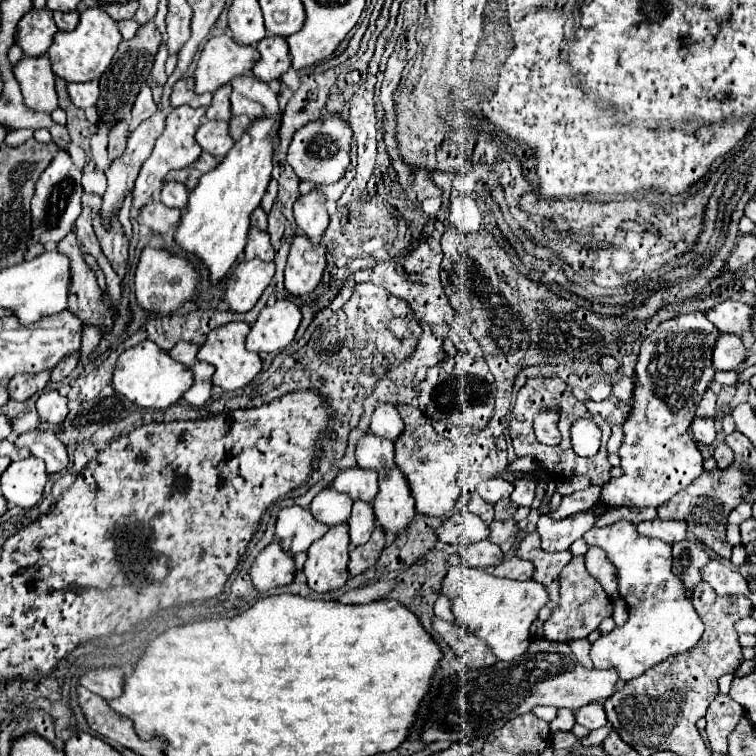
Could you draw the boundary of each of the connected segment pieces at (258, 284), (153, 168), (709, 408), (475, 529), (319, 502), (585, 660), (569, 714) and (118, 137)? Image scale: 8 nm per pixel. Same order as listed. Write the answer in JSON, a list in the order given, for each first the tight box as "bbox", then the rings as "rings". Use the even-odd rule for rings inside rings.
[{"bbox":[225,259,275,313],"rings":[[[261,259],[241,261],[225,281],[225,301],[231,311],[247,313],[275,273],[275,263],[265,263]]]},{"bbox":[133,105,205,217],"rings":[[[187,105],[175,107],[175,109],[167,115],[167,119],[165,119],[165,129],[163,129],[163,133],[159,135],[159,139],[157,139],[157,143],[155,143],[155,149],[153,149],[153,153],[151,153],[151,157],[149,157],[149,161],[145,161],[145,165],[141,167],[141,173],[139,173],[137,181],[135,181],[133,217],[135,217],[135,213],[137,213],[147,201],[153,199],[155,191],[161,189],[163,179],[165,179],[165,175],[167,175],[169,171],[189,167],[189,165],[201,155],[201,147],[199,147],[197,141],[195,141],[195,131],[197,131],[197,127],[201,125],[201,117],[203,117],[203,115],[205,115],[205,107],[193,109],[193,107],[187,107]]]},{"bbox":[697,387,717,417],"rings":[[[707,387],[701,403],[697,405],[697,415],[699,417],[715,417],[715,401],[717,401],[717,395],[711,391],[711,387]]]},{"bbox":[435,511,489,545],"rings":[[[457,511],[435,529],[435,535],[445,544],[465,545],[465,543],[477,543],[481,539],[487,539],[489,529],[481,521],[481,517],[469,511]]]},{"bbox":[309,487,353,527],"rings":[[[325,487],[315,495],[309,509],[317,521],[323,521],[333,527],[335,523],[343,523],[349,519],[351,503],[353,501],[349,499],[349,495],[333,491],[333,487]]]},{"bbox":[569,639,594,669],"rings":[[[579,639],[579,641],[573,641],[573,643],[569,643],[569,647],[571,647],[571,651],[573,651],[573,655],[585,665],[586,668],[592,669],[594,668],[594,664],[590,658],[590,649],[591,643],[587,641],[587,639]]]},{"bbox":[549,709,575,733],"rings":[[[559,709],[557,717],[549,723],[549,733],[557,733],[557,731],[571,731],[575,725],[575,717],[573,711],[569,709]]]},{"bbox":[109,121,127,159],"rings":[[[117,121],[113,123],[111,131],[109,131],[109,159],[117,159],[123,155],[127,145],[127,121]]]}]

